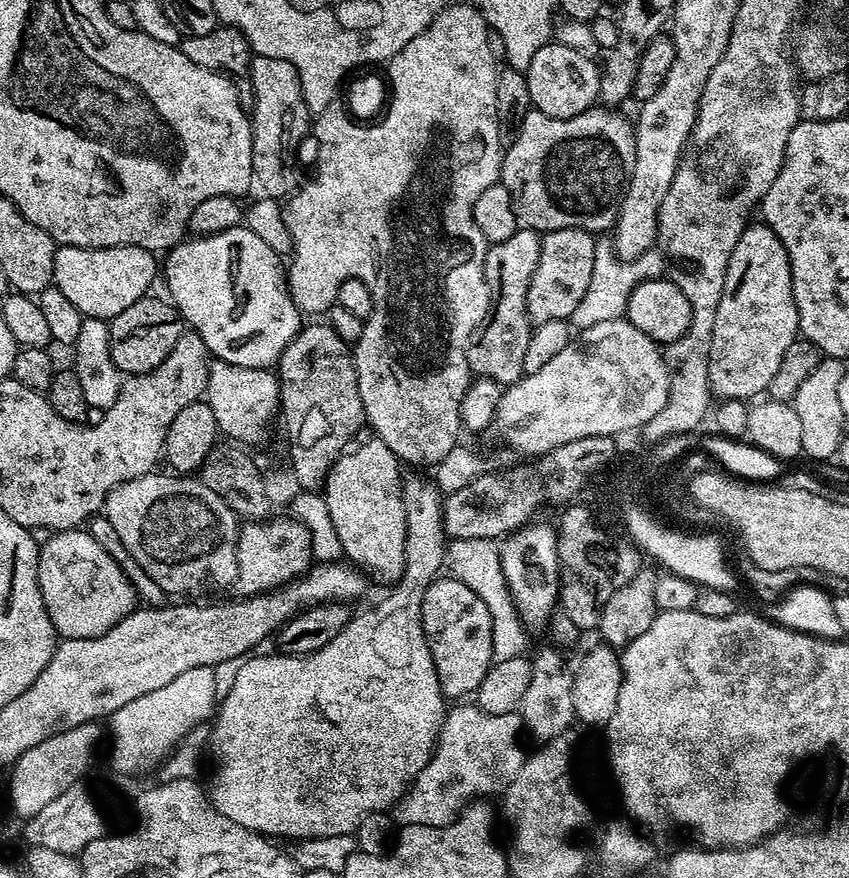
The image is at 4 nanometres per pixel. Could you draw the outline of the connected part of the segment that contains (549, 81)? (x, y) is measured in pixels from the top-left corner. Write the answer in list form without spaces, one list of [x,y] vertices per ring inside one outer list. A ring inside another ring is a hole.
[[[555,42],[542,46],[538,54],[530,58],[526,75],[532,108],[550,118],[574,118],[574,114],[582,114],[587,108],[593,107],[600,95],[600,68],[597,61],[578,50],[570,50],[570,46]]]

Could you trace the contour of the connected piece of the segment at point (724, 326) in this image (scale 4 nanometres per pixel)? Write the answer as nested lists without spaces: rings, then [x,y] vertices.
[[[749,223],[738,238],[738,246],[734,246],[734,254],[730,254],[726,282],[722,282],[722,299],[718,301],[718,315],[714,317],[708,363],[713,397],[717,401],[748,402],[767,393],[770,378],[774,378],[790,342],[798,338],[799,330],[798,306],[794,302],[786,246],[782,246],[778,234],[774,234],[767,224]]]

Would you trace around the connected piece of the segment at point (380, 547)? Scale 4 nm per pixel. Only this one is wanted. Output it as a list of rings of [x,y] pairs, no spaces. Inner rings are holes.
[[[369,438],[358,444],[336,459],[324,479],[322,495],[343,555],[371,579],[373,576],[380,584],[395,586],[403,578],[406,566],[406,504],[400,476],[402,462],[386,442]]]

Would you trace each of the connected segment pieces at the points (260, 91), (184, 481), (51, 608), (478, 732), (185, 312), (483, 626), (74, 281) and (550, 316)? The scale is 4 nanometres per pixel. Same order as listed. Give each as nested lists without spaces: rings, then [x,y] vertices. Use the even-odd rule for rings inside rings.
[[[253,55],[250,82],[254,106],[250,110],[252,121],[252,179],[260,187],[259,195],[266,200],[287,201],[296,194],[296,160],[292,151],[310,132],[310,113],[300,89],[298,70],[282,58]]]
[[[153,470],[147,476],[122,482],[110,490],[104,500],[103,515],[110,520],[115,532],[129,551],[130,557],[138,562],[167,594],[176,598],[196,598],[199,592],[207,588],[224,588],[227,584],[237,583],[240,567],[238,566],[238,546],[240,528],[238,517],[229,505],[214,491],[204,485],[200,479],[188,474],[167,474],[159,476]]]
[[[68,528],[64,532],[54,532],[50,542],[40,546],[38,558],[38,586],[42,590],[42,602],[46,606],[46,614],[50,614],[50,622],[56,628],[57,637],[66,640],[78,638],[98,638],[106,634],[122,618],[137,607],[138,599],[132,584],[127,580],[118,562],[114,562],[110,554],[102,550],[87,530]]]
[[[460,702],[454,708],[449,707],[445,711],[444,720],[437,732],[433,755],[418,773],[408,791],[402,795],[392,808],[392,817],[397,827],[406,825],[428,825],[442,828],[459,816],[473,800],[478,796],[502,796],[518,778],[519,771],[525,765],[528,754],[524,752],[520,744],[520,734],[524,732],[524,719],[519,711],[506,714],[488,714],[476,704],[468,705],[468,702]],[[500,753],[501,762],[490,765],[490,758]]]
[[[241,226],[231,228],[225,232],[216,232],[212,236],[185,238],[167,253],[166,259],[168,261],[165,264],[163,261],[162,264],[162,280],[168,283],[169,294],[167,293],[167,295],[170,297],[171,303],[174,305],[176,311],[179,312],[181,321],[191,331],[200,335],[202,342],[206,342],[209,353],[215,359],[225,360],[234,366],[271,369],[279,361],[280,355],[286,350],[286,346],[290,346],[290,342],[299,334],[302,327],[302,313],[298,311],[295,302],[292,301],[292,296],[288,292],[285,265],[282,263],[281,257],[274,250],[270,250],[270,246],[266,246],[266,242],[258,239],[249,228]]]
[[[453,578],[432,581],[422,598],[422,630],[445,697],[468,698],[493,665],[491,616],[480,593]]]
[[[69,244],[57,247],[54,254],[54,286],[78,306],[78,310],[87,318],[93,316],[99,320],[112,321],[115,316],[122,314],[129,306],[134,306],[143,296],[149,295],[151,286],[158,280],[157,257],[138,246],[114,246],[113,248],[79,248]]]
[[[563,228],[543,233],[540,242],[538,264],[530,278],[530,290],[526,294],[528,318],[533,325],[568,320],[574,314],[574,306],[582,302],[586,286],[590,286],[590,274],[594,274],[594,254],[598,240],[593,233],[581,228]]]

